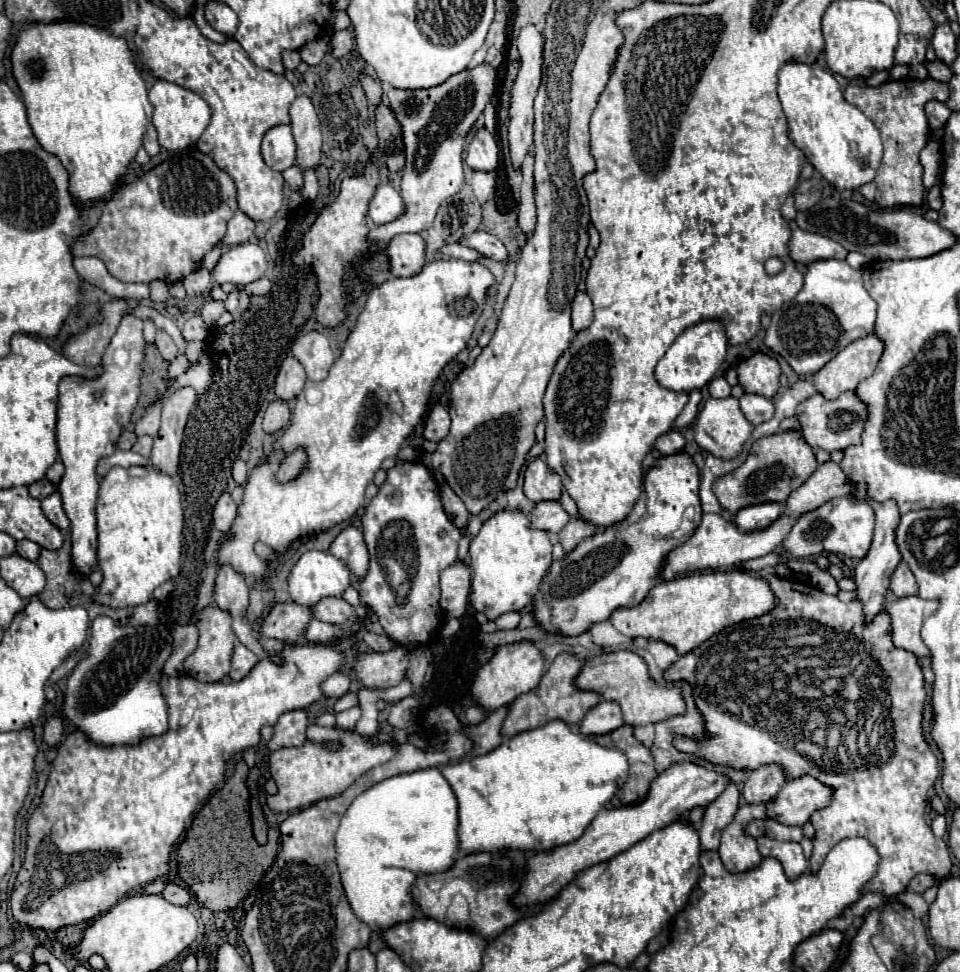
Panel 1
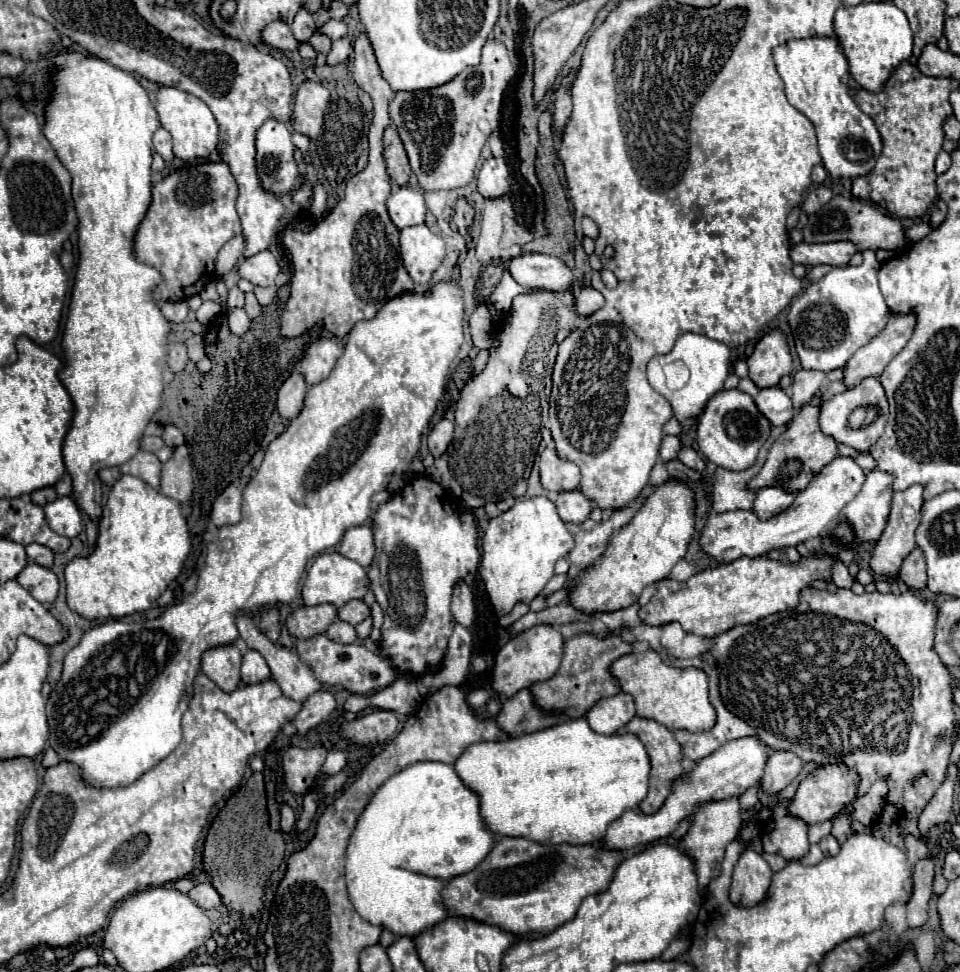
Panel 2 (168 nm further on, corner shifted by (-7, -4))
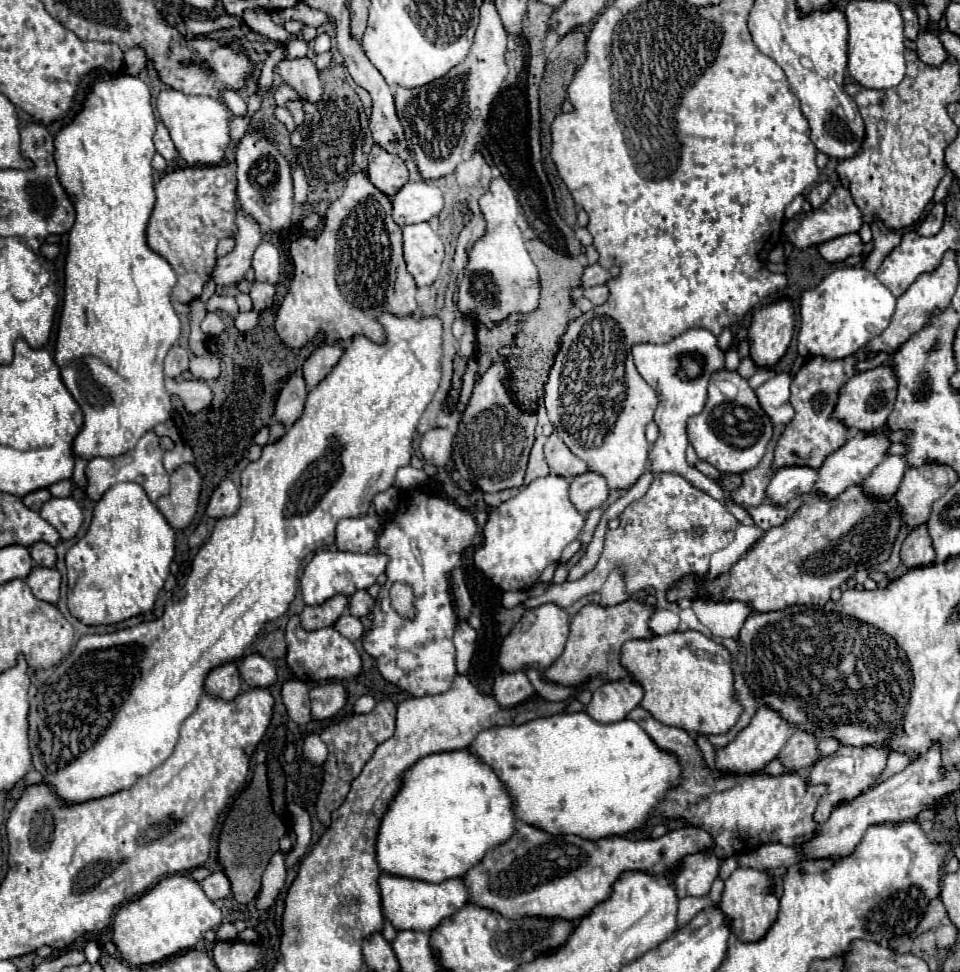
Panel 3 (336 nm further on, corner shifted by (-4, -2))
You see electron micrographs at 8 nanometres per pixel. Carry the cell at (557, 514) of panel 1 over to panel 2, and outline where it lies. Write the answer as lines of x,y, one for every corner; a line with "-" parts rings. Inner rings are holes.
572,490
572,492
560,492
554,496
554,504
558,510
558,516
566,522
566,524
582,524
590,510
592,510
592,500
584,498
580,490

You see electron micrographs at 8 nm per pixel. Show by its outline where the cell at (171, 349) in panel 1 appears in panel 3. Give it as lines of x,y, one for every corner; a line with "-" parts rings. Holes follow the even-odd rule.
173,346
165,358
165,376
177,378
189,368
189,352
181,346

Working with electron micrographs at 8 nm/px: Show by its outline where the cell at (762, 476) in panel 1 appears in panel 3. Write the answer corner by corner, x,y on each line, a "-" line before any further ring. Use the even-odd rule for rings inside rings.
811,356
803,368
793,376
791,382
791,404
795,408
795,418
781,434
775,448
775,468
783,466
811,466
821,468
823,460
847,442
847,426
831,418
833,408
839,398
841,386
857,374
857,356
847,356
841,360
827,360
823,356

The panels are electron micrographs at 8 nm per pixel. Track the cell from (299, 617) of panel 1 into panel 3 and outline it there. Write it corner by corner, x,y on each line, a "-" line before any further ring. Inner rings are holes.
337,594
317,608
305,606
305,610
301,612
301,626
305,630
317,630
317,628
333,626
339,620
339,616
345,612
347,606
349,606
349,598
345,594

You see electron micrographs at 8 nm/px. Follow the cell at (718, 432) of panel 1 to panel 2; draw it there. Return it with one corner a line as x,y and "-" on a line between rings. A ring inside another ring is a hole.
720,390
706,404
704,412
698,418
696,442
700,452
726,470
744,470
752,466
758,456
760,446
770,436
770,422
758,412
754,400
740,390

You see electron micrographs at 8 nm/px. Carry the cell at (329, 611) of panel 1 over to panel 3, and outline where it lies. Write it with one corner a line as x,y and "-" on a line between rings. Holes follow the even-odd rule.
357,590
351,598
349,598
349,612
353,612
353,616
367,616
371,612
375,604
375,598
369,596
367,590

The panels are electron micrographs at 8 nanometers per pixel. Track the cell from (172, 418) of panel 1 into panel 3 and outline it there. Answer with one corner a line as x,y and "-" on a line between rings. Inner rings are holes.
181,466
171,474
171,492
157,500
159,512
171,528
187,528
197,512
201,476
193,466

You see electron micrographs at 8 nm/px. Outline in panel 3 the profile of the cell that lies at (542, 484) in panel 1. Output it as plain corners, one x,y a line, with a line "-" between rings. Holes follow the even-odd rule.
557,432
549,436
545,444
545,456
551,472
557,472
559,476
577,476
581,472
587,472
587,464
565,446

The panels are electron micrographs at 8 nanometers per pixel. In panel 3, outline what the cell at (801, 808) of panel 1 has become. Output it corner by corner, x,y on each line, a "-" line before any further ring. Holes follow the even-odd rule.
839,746
839,750
831,756
821,758
809,774
809,782
811,784
827,784
827,792
825,796
819,800
819,806
815,810
815,820
819,824
823,824
831,810
845,802
845,800
853,800
853,796
859,796
863,790
867,790
869,786
875,784
875,780
879,778
879,774
885,770
887,766
887,756
889,756
891,748
889,746
863,746
863,748
855,748
855,746

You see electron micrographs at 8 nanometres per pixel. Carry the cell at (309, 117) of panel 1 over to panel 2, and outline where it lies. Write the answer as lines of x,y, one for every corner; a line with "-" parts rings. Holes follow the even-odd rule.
304,82
294,96
294,130
308,136
312,142
318,140
324,124
324,110
328,106
328,90
316,82

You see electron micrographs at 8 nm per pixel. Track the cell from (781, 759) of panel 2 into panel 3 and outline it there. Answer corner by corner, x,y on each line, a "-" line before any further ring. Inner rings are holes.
797,730
785,744
779,754
779,760
785,764
789,772
797,772
801,768
813,766
819,760
821,752
817,748
817,738
811,732

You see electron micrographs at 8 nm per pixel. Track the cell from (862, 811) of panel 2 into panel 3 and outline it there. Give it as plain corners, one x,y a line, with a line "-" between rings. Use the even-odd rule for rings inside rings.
891,752
891,754
889,754
889,762
887,762
887,768
883,770
883,774
879,776
877,782
883,782
883,780
891,778
893,774
901,772
901,770
911,762
911,760
913,760
913,758
907,756
907,754
903,754
903,752

